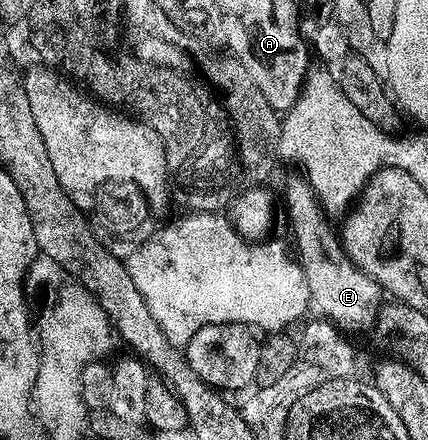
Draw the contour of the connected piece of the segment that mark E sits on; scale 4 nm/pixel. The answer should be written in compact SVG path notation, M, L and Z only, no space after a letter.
M303 176L297 177L294 181L296 188L288 197L288 217L292 220L292 233L296 236L295 252L300 266L304 268L304 282L308 285L311 316L332 322L348 335L371 334L382 308L381 287L369 273L358 269L344 252L341 242L332 238L332 231L328 227L329 218L318 204L318 194Z

